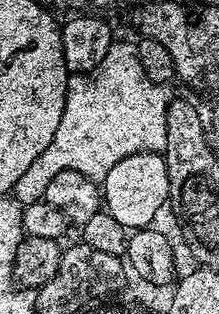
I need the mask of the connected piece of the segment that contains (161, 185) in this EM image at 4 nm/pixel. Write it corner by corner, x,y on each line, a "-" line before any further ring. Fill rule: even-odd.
139,153
121,160
105,175
101,187
106,211
128,230
150,227
173,194
164,157
151,153

